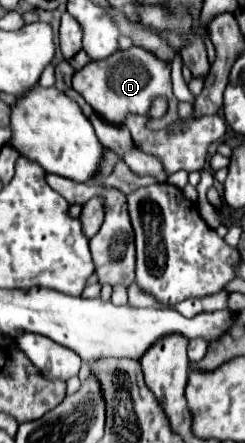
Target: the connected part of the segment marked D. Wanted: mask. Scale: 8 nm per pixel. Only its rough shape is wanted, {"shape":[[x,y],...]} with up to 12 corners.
{"shape":[[138,46],[86,64],[72,86],[108,120],[146,114],[164,94],[178,118],[170,66]]}

